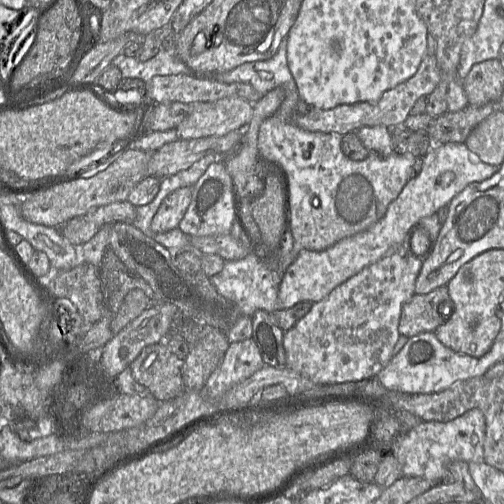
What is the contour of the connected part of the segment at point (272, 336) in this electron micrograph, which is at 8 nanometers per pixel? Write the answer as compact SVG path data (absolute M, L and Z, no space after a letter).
M257 310L252 316L252 339L256 343L265 365L287 367L283 346L284 331L274 322L272 313Z

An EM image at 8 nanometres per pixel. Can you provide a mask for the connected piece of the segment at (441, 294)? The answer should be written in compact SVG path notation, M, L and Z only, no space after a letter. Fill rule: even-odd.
M446 286L427 294L415 294L402 307L398 330L411 338L418 334L434 332L447 321L454 310Z

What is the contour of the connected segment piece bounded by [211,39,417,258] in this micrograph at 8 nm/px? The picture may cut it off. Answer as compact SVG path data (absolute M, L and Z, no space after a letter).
M284 39L273 57L267 60L246 62L233 70L211 76L224 83L247 83L262 94L283 88L285 97L280 107L264 119L259 127L258 150L266 162L283 170L288 176L287 227L292 237L293 255L301 250L323 251L337 242L363 232L378 222L389 205L399 196L414 176L413 165L417 158L412 154L392 153L389 156L369 154L361 161L348 158L341 148L342 136L336 132L322 133L304 130L292 123L300 100L297 86L287 63L287 39Z

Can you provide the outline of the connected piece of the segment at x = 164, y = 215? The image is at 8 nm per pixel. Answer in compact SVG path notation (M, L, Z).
M182 187L170 193L161 203L152 222L154 233L163 233L178 227L191 200L192 187Z

